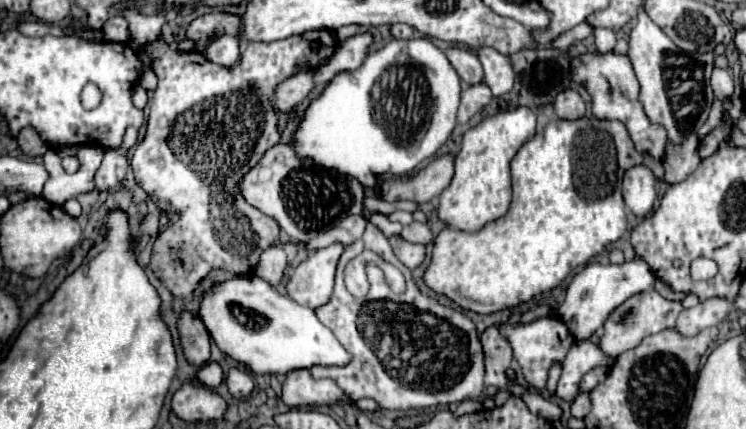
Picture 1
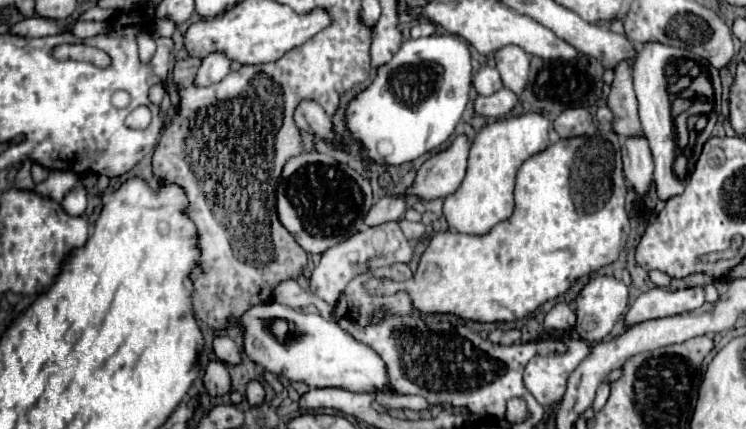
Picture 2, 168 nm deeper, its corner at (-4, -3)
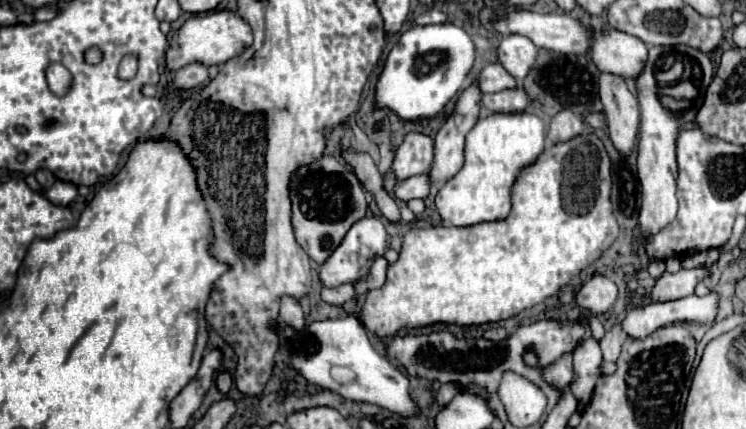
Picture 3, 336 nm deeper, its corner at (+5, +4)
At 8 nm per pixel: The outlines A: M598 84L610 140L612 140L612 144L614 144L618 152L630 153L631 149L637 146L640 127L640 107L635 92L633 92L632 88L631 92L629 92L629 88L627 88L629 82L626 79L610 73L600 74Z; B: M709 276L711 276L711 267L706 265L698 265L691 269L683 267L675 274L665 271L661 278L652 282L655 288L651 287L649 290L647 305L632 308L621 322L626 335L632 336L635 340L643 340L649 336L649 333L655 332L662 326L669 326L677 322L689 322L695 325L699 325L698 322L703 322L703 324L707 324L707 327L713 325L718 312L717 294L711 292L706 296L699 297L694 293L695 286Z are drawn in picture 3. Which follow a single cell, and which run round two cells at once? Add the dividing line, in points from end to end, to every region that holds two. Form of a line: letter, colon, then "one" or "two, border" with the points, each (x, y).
A: one
B: two, border (694, 293), (664, 301), (649, 300)

